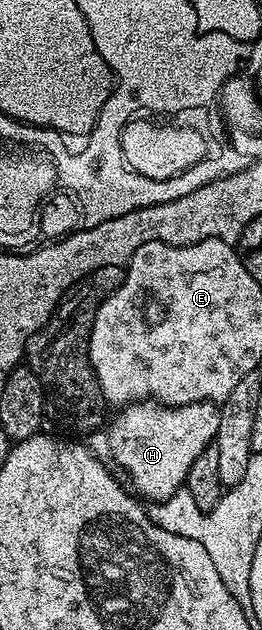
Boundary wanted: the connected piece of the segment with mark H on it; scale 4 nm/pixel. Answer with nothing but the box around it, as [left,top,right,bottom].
[105,401,220,501]

